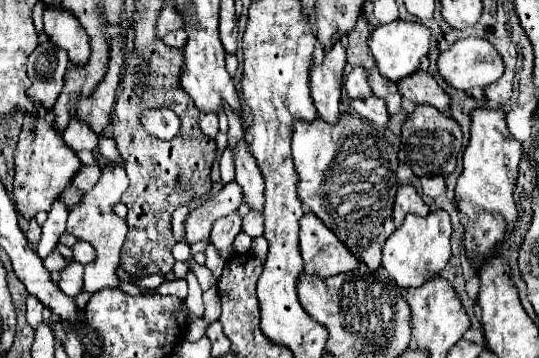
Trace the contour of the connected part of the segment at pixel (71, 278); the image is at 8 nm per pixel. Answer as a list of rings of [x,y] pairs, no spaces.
[[[73,261],[61,273],[59,287],[66,295],[74,298],[83,291],[84,266]]]

